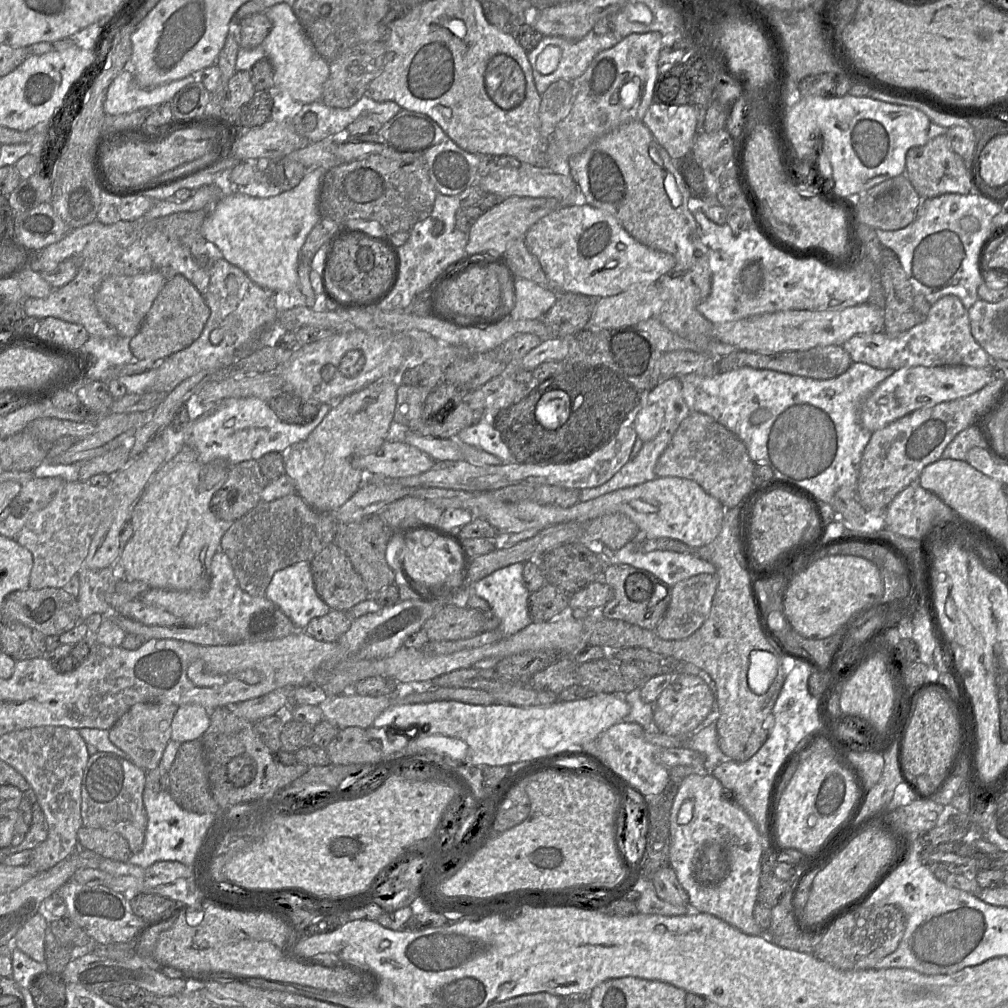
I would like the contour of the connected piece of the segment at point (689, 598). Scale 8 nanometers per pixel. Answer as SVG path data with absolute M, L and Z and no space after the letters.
M698 574L678 582L672 587L670 602L655 632L663 640L682 640L697 631L707 619L717 588L715 575Z

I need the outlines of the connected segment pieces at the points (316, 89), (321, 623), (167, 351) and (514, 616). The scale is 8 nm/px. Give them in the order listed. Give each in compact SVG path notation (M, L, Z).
M275 4L265 13L272 27L262 45L265 57L273 67L274 85L299 104L320 101L324 83L330 74L328 62L317 53L305 35L291 4Z
M331 609L324 616L313 618L305 632L320 641L337 642L348 631L351 621L347 612Z
M175 274L167 278L138 333L129 339L134 359L161 361L188 347L201 334L209 315L204 297L186 277Z
M514 563L498 569L490 575L471 584L471 594L485 600L499 619L499 631L502 637L509 637L529 626L533 620L529 611L529 595L523 580L524 563Z

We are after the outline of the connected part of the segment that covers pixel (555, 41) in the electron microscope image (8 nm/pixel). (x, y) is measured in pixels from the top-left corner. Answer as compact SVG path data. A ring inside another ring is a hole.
M593 30L580 40L543 36L538 45L527 52L538 92L542 95L552 83L559 80L577 82L598 53L615 46L619 41L620 38L615 35L597 34ZM547 46L558 47L562 57L553 73L541 74L536 68L536 61Z

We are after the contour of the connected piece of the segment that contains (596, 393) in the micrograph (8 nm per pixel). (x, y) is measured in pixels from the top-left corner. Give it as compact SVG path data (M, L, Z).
M569 366L538 384L521 401L490 415L517 463L567 464L607 444L640 399L641 391L607 367Z

